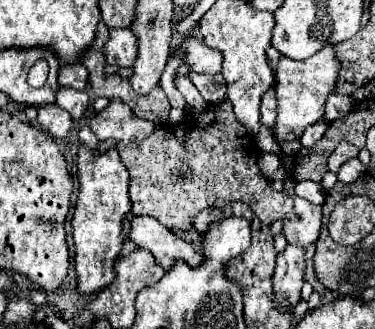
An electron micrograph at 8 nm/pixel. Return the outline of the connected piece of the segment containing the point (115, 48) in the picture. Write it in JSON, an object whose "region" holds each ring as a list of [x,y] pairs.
{"region":[[[130,28],[122,30],[112,30],[110,40],[104,44],[104,56],[108,64],[118,64],[118,66],[132,66],[136,60],[136,36],[132,34]]]}

